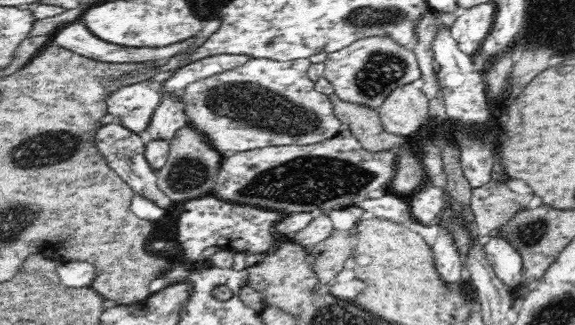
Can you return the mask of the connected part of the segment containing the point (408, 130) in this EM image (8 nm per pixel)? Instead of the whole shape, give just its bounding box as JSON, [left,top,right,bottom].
[376,83,429,137]

